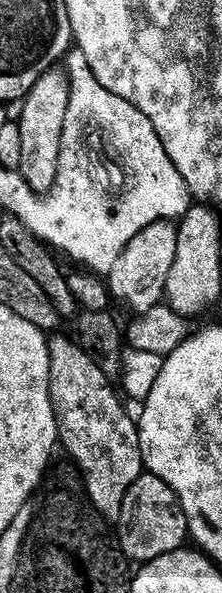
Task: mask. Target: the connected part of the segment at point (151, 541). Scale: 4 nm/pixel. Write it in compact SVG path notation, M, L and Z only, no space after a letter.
M144 472L128 488L120 516L116 520L116 541L122 547L123 554L134 564L145 564L168 552L176 552L187 545L190 533L190 521L178 498L178 493L160 476Z

